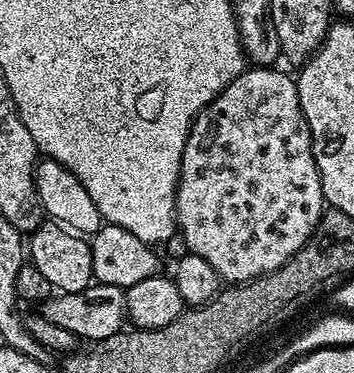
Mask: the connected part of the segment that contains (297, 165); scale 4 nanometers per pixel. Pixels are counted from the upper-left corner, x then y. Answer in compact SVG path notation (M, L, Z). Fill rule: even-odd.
M253 65L242 71L239 77L235 77L231 81L231 85L227 85L227 89L223 89L223 93L215 101L209 103L197 114L197 120L193 122L183 147L181 176L177 182L177 196L175 197L179 239L181 235L182 241L185 242L184 250L188 254L203 257L203 261L207 261L207 265L211 265L211 269L215 269L218 277L229 285L249 283L252 279L258 279L261 275L266 275L282 267L317 234L319 221L327 210L319 169L315 165L315 157L313 156L311 133L307 121L303 117L303 109L299 105L297 84L292 74L290 76L284 75L283 72L277 70L276 66L259 67Z

